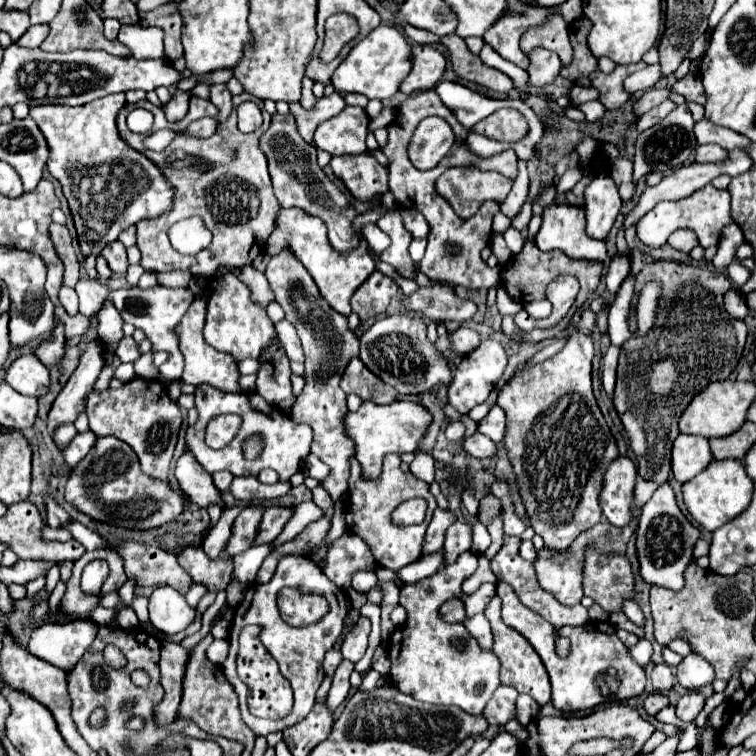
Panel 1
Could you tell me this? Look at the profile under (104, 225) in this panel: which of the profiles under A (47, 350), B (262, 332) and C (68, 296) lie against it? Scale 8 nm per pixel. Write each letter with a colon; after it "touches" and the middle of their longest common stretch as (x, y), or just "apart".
A: apart
B: touches (153, 163)
C: apart

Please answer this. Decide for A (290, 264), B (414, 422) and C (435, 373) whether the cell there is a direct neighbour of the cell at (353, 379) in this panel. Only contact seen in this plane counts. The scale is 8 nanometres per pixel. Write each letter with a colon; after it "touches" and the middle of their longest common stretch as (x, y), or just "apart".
A: touches (342, 375)
B: touches (378, 403)
C: touches (377, 376)

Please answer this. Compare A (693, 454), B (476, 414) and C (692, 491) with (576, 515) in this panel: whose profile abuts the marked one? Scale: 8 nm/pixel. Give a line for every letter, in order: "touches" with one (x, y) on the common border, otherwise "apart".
A: apart
B: touches (497, 396)
C: apart

